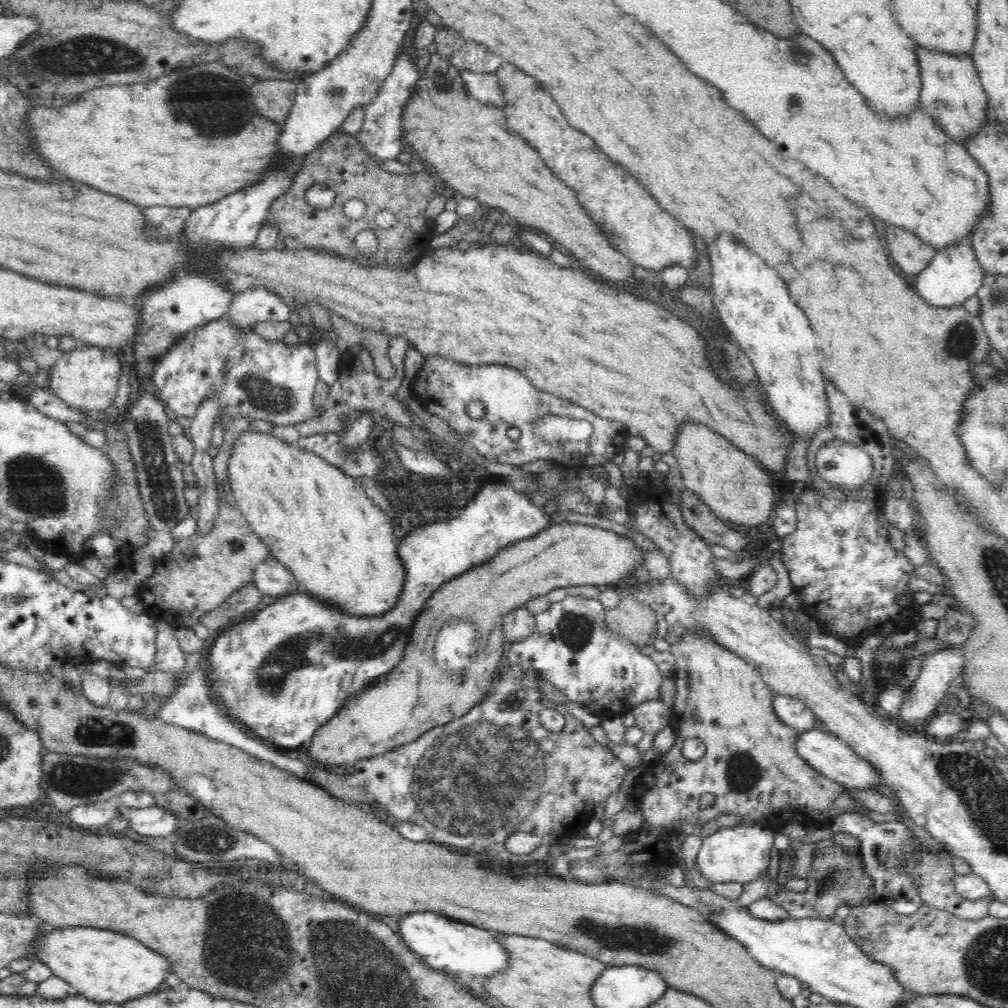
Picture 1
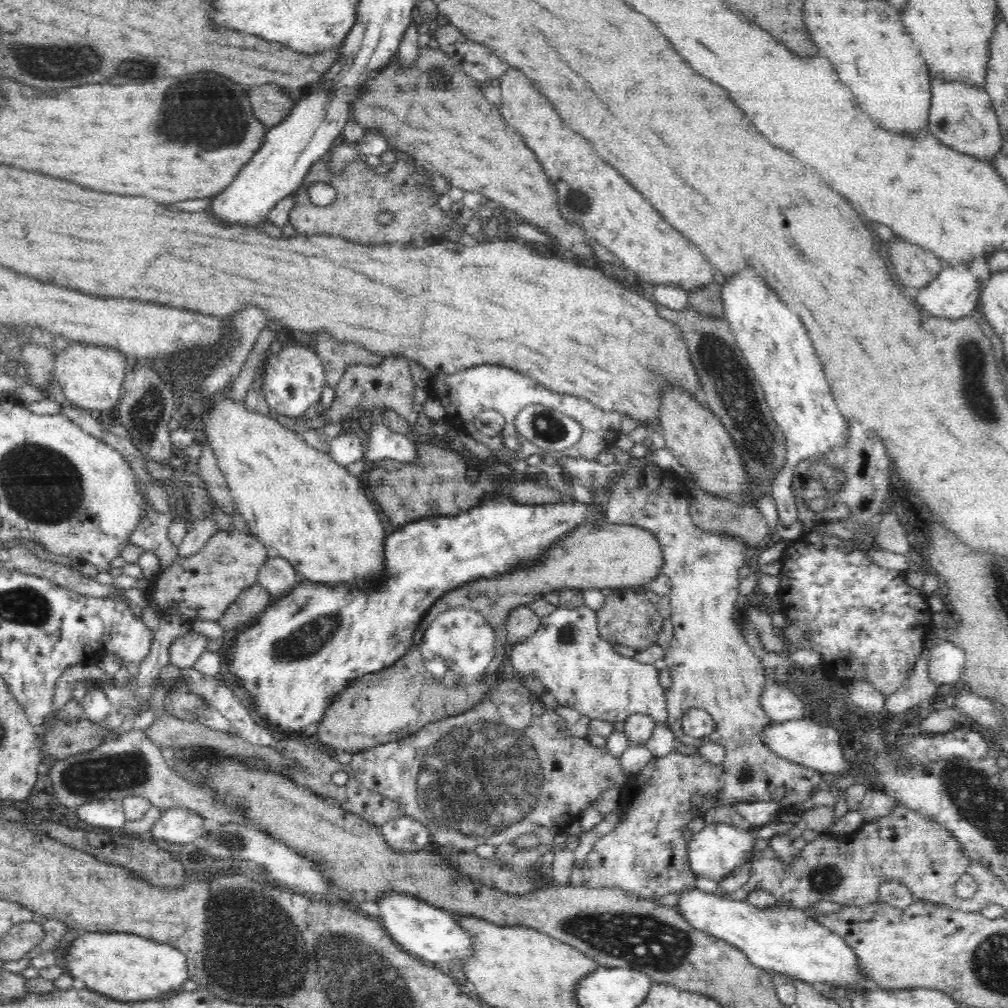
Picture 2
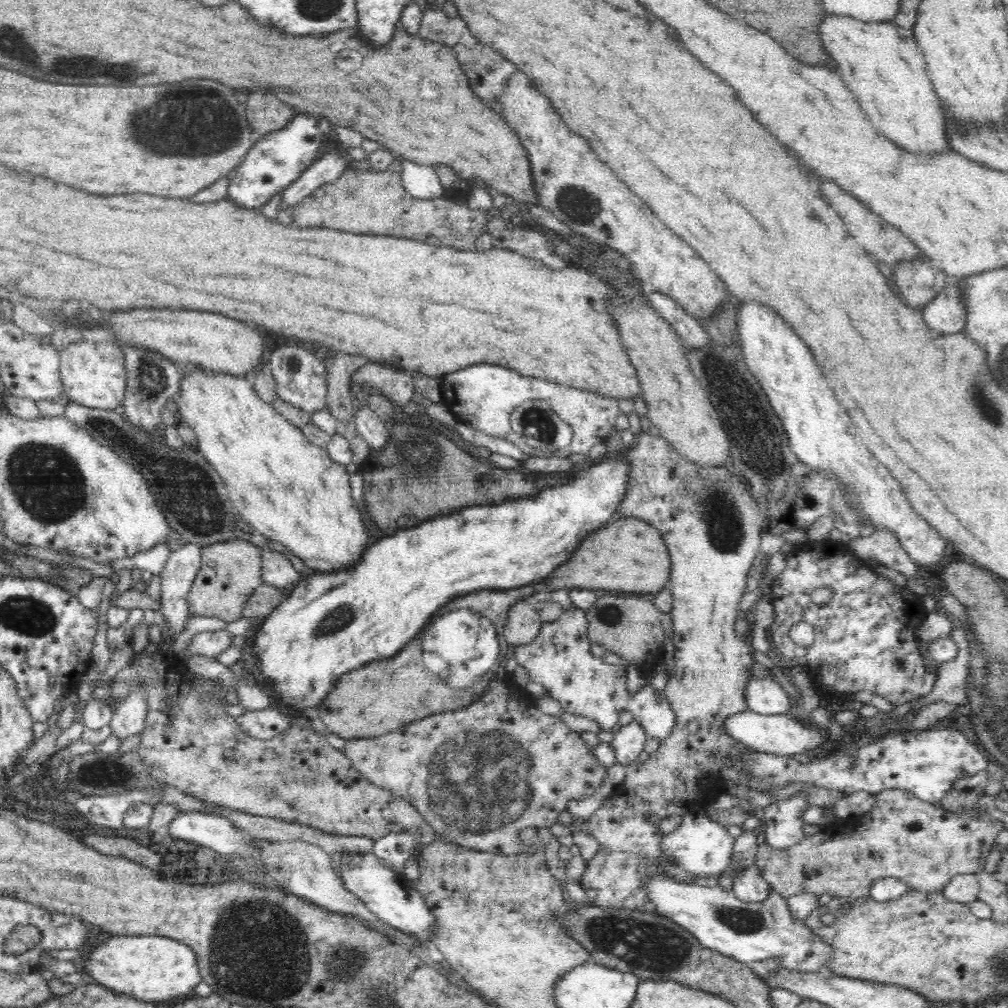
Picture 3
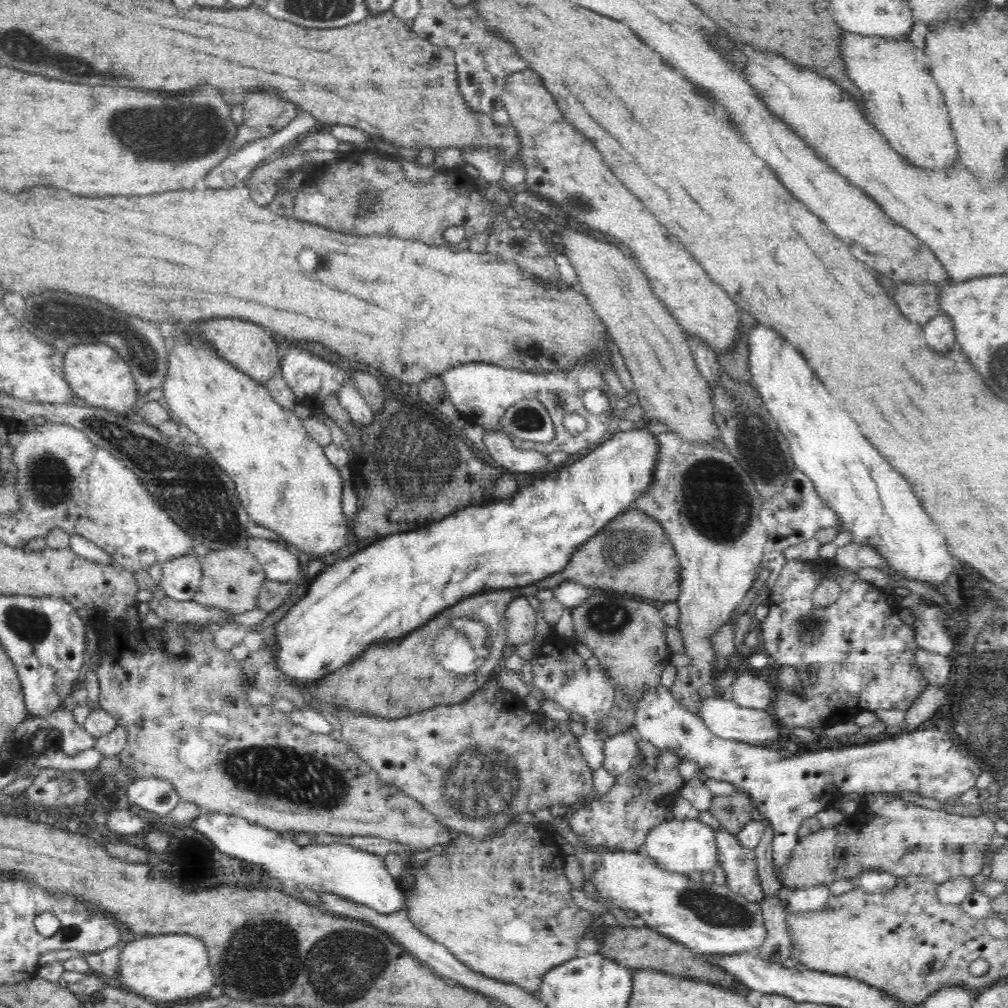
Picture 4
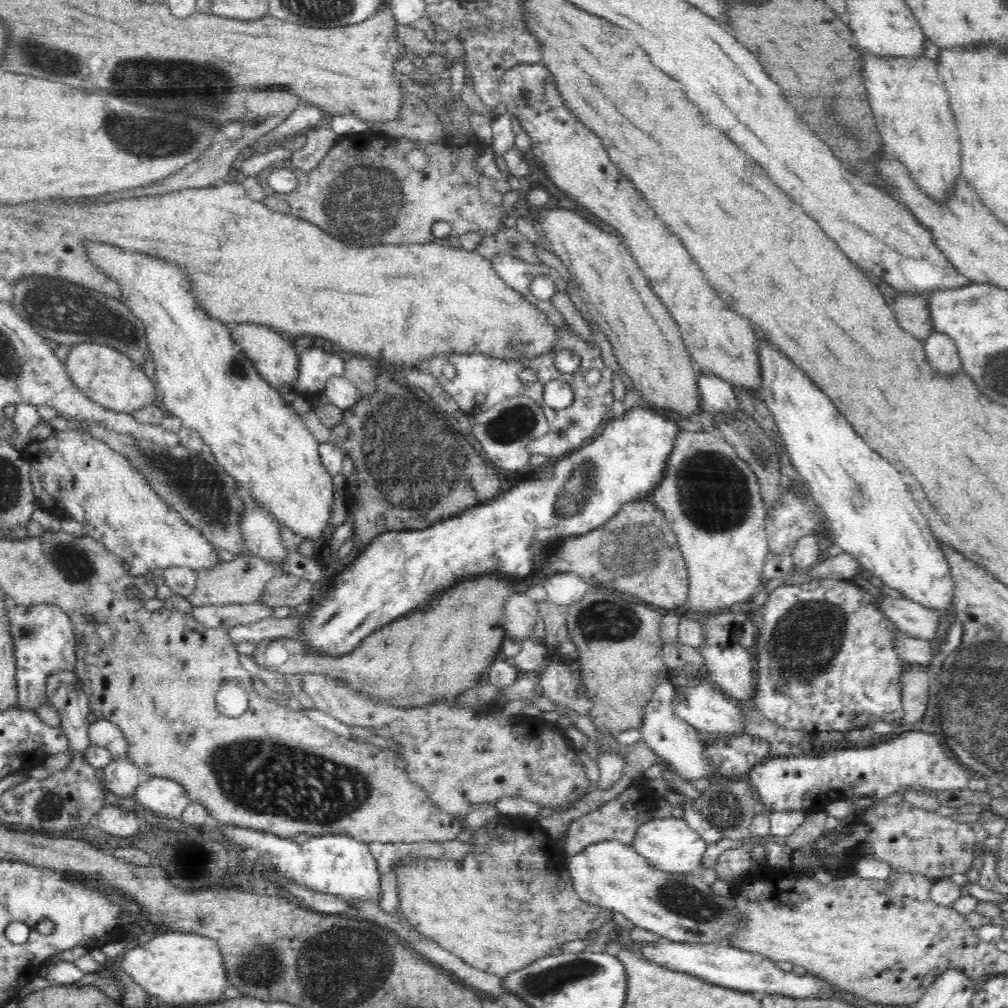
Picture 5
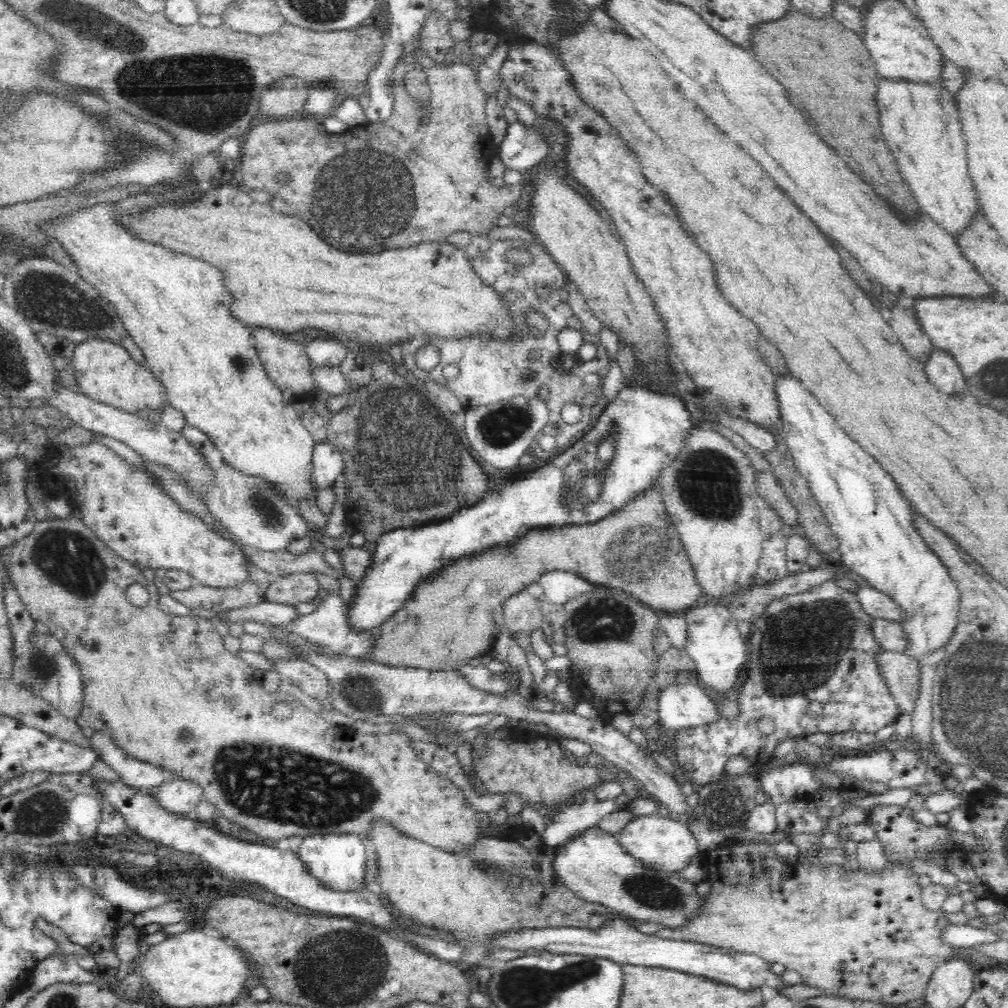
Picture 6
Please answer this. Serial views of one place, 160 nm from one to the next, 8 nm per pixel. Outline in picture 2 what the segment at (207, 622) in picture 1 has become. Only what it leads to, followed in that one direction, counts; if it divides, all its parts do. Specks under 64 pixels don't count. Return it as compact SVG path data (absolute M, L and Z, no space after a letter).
M256 583L243 591L217 622L226 630L242 626L244 622L261 616L265 608L271 606L270 602L272 602L271 593Z

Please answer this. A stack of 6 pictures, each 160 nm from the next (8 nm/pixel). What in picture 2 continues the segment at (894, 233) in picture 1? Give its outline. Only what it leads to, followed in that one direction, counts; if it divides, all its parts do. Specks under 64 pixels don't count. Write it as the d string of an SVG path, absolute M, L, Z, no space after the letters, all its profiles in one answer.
M896 238L890 244L890 262L900 282L908 288L924 288L940 274L941 260L931 251L917 244Z

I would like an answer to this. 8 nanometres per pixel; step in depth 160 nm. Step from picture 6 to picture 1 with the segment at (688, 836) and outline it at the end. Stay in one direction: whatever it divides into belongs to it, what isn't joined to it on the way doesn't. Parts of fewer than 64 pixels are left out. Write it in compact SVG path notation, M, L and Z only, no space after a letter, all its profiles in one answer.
M742 824L709 833L702 838L697 854L696 869L711 883L753 881L767 872L770 849L773 847L774 833L760 824Z

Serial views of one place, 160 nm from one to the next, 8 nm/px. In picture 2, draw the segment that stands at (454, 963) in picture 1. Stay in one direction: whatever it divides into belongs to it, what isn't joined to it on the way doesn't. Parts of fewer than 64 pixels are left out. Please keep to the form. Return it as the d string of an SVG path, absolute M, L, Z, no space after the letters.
M386 891L385 894L386 896L376 901L378 912L380 912L378 919L395 943L404 946L406 952L428 962L449 962L454 958L462 960L472 956L472 944L476 944L474 937L470 935L470 932L462 930L448 910L434 908L402 892Z

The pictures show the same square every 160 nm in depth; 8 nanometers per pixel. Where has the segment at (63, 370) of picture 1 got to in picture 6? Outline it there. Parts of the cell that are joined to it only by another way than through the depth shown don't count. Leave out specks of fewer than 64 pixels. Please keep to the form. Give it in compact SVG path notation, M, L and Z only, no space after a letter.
M90 339L78 343L72 356L76 389L107 405L137 413L142 409L159 409L166 405L166 387L145 365L140 365L122 345L110 340Z

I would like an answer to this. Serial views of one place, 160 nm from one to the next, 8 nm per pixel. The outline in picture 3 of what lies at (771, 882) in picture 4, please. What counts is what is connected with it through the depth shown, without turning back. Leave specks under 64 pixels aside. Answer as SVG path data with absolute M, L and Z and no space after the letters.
M652 875L648 878L643 889L648 900L654 903L653 912L689 930L702 946L740 962L758 962L777 956L780 960L780 967L800 972L822 972L822 968L833 953L833 948L814 936L813 930L810 930L804 921L792 918L787 900L772 888L766 900L744 902L734 894L734 891L722 888L720 885L715 887L700 886L695 882L682 883L666 875Z

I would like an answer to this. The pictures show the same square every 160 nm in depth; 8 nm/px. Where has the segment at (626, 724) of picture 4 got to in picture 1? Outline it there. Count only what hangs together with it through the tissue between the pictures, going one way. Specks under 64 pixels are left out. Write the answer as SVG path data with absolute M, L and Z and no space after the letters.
M625 594L622 602L605 612L608 628L638 647L653 644L658 636L656 615L650 606Z

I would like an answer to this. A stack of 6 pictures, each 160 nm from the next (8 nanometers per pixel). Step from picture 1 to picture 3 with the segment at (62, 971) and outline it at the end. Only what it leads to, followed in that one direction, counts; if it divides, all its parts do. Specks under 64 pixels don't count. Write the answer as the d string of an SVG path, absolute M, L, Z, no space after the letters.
M113 935L113 937L100 942L98 946L94 945L92 952L83 957L83 963L80 966L81 971L89 976L89 981L138 1000L146 1000L146 1002L158 1003L184 998L184 994L192 992L202 982L194 950L190 950L182 942L176 942L176 940L170 940L164 936L160 938L158 935Z

